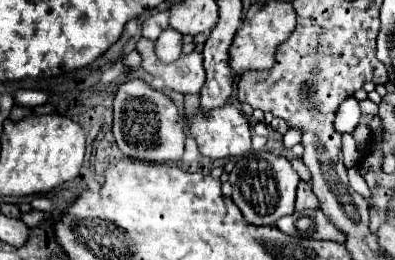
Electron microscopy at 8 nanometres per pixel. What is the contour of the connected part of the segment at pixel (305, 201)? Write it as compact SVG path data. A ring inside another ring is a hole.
M300 181L300 185L298 185L298 197L296 197L296 211L302 211L302 209L318 209L318 207L320 207L320 203L318 203L316 195L312 193L310 183Z

